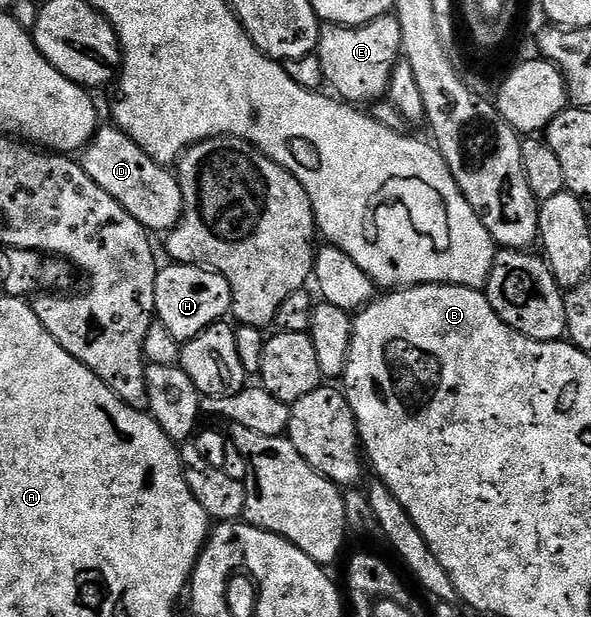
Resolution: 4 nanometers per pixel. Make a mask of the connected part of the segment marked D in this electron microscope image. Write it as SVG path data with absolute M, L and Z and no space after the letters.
M100 126L82 152L81 162L85 173L89 173L89 177L93 177L113 201L121 204L125 213L137 217L148 232L169 233L182 219L183 190L178 178L153 161L153 157L149 157L149 153L145 153L145 149L141 149L141 145L137 145L137 141L130 139L120 127Z

